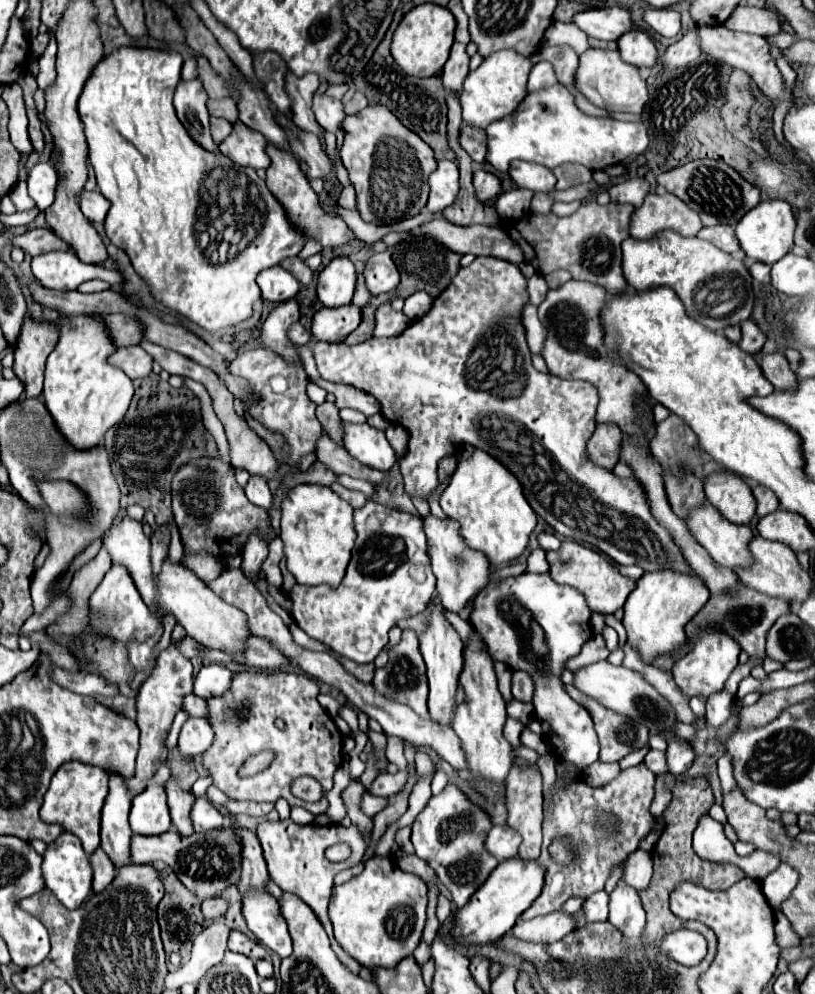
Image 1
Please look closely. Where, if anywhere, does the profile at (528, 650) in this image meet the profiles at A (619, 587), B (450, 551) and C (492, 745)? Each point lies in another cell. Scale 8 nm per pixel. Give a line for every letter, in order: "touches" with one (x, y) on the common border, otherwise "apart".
A: touches (574, 589)
B: touches (479, 591)
C: touches (485, 643)

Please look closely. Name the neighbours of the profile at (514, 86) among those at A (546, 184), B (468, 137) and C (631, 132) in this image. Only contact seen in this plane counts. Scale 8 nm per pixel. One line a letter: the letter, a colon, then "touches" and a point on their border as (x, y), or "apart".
A: apart
B: touches (473, 126)
C: touches (508, 114)

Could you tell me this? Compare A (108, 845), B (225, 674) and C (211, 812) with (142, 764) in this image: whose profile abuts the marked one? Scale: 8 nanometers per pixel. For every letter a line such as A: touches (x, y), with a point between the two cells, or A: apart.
A: touches (128, 788)
B: touches (193, 683)
C: apart

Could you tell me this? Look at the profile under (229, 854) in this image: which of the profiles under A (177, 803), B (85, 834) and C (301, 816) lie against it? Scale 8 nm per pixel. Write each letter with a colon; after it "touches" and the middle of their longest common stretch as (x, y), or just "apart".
A: touches (180, 834)
B: apart
C: apart

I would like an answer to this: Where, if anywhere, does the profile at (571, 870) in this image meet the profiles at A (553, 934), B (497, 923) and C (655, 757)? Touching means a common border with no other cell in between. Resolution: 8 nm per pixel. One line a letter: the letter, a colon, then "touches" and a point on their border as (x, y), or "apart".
A: touches (541, 915)
B: touches (541, 889)
C: touches (649, 768)

